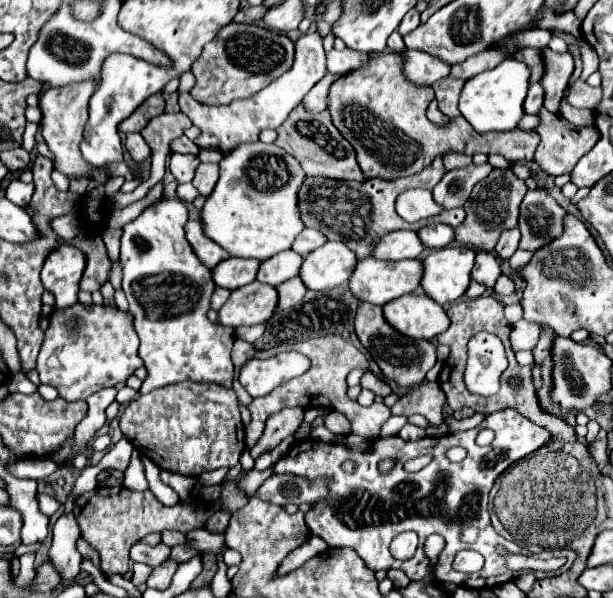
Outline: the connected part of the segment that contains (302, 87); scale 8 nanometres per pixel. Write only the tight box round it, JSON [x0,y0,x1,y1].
[179,31,327,153]

